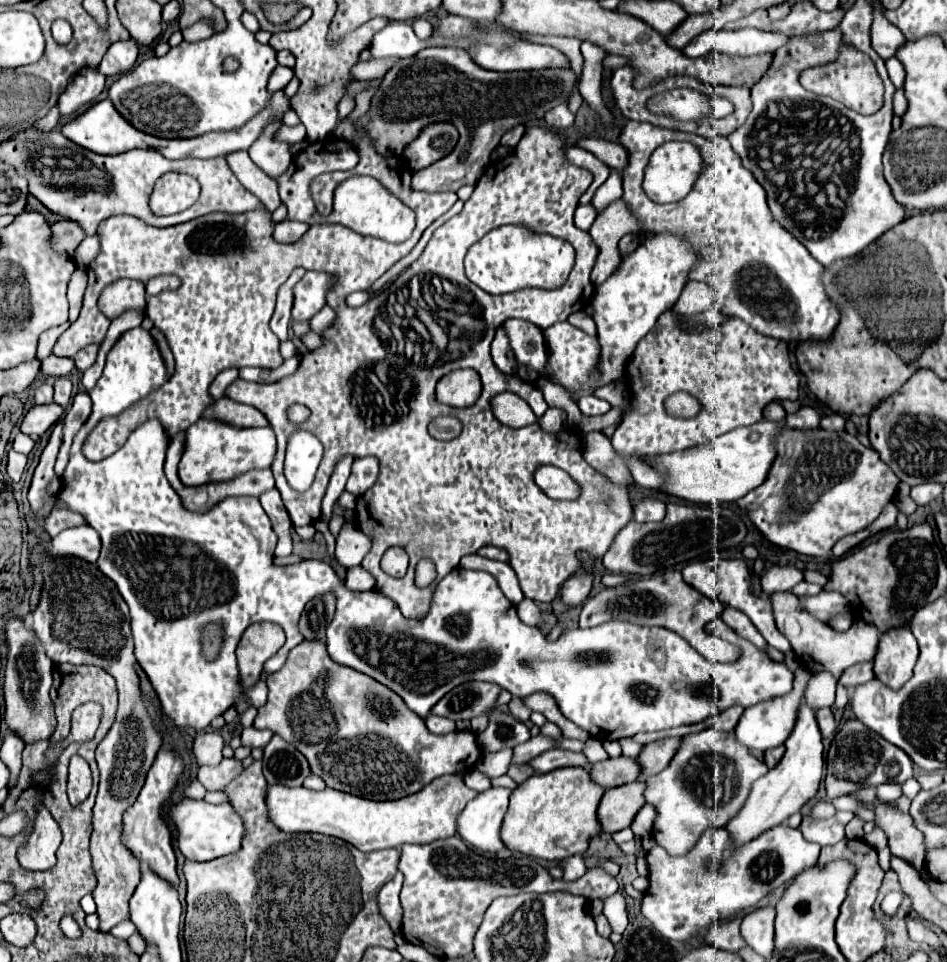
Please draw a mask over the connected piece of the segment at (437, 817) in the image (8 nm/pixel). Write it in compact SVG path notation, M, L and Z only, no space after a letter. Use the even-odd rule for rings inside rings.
M442 776L434 778L420 792L400 798L374 802L346 792L326 788L322 792L308 788L288 788L282 784L266 786L266 808L274 826L282 832L318 832L342 838L362 852L380 848L398 848L402 844L428 844L432 840L450 838L456 834L456 820L464 806L476 796L462 778Z

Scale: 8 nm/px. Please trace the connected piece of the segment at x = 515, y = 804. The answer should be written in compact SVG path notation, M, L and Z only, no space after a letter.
M560 768L554 772L530 776L530 780L522 782L510 796L510 808L508 814L504 816L502 830L500 830L504 846L514 852L522 852L542 860L556 860L556 862L566 860L574 854L584 854L590 838L602 832L596 816L596 808L600 804L602 794L604 790L590 780L588 768Z

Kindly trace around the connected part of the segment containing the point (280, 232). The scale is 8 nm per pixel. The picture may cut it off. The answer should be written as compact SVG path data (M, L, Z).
M282 220L278 224L274 224L274 232L272 232L272 238L276 242L298 242L306 230L310 226L308 224L302 224L302 222L294 222L294 220Z

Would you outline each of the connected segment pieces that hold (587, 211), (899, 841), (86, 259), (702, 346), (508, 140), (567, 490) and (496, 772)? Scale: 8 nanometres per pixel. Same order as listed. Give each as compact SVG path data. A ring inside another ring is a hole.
M588 204L588 206L578 206L576 208L576 214L574 214L574 224L580 228L580 230L590 230L590 224L594 222L594 218L596 218L596 210L594 210L594 206L592 204Z
M864 788L864 790L860 790L852 796L858 798L860 802L876 804L876 810L874 810L878 814L876 826L886 832L892 856L898 856L898 858L906 860L922 876L922 872L926 872L926 868L924 868L926 846L922 844L922 832L918 832L914 828L914 822L910 820L910 814L902 814L902 812L890 808L888 804L880 802L876 798L874 788Z
M86 236L74 252L74 262L76 262L78 268L86 268L94 260L96 254L98 254L98 238Z
M672 310L664 312L656 328L638 342L626 366L626 380L636 406L624 416L624 438L630 442L630 458L634 458L630 470L644 488L658 488L662 480L656 470L640 462L640 458L704 444L734 428L762 420L762 408L772 400L798 398L800 376L790 364L786 342L764 336L738 318L726 318L720 328L706 328L700 334L688 334L678 322L680 318ZM680 390L700 400L702 412L696 418L682 420L666 414L666 396Z
M520 124L520 126L514 126L514 128L510 128L504 136L502 136L502 140L500 140L500 144L502 146L508 146L510 148L516 148L516 144L520 142L520 138L522 138L522 134L524 134L524 126Z
M542 466L536 470L534 480L550 498L574 500L580 496L580 486L570 478L568 472L560 470L560 468Z
M502 748L498 752L488 752L480 758L478 762L478 770L484 772L486 776L490 778L496 778L496 776L502 776L508 772L508 766L512 762L512 748Z

